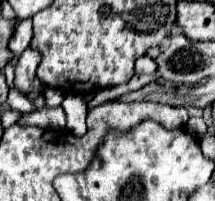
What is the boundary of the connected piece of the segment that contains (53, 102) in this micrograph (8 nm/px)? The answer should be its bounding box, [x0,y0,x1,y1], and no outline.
[43,87,65,107]

